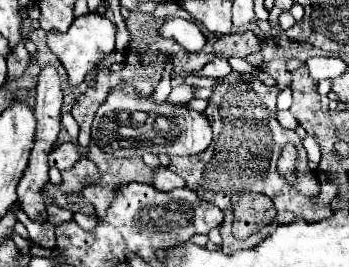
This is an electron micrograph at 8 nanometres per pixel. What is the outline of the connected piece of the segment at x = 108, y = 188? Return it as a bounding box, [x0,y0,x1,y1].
[85,144,159,218]

